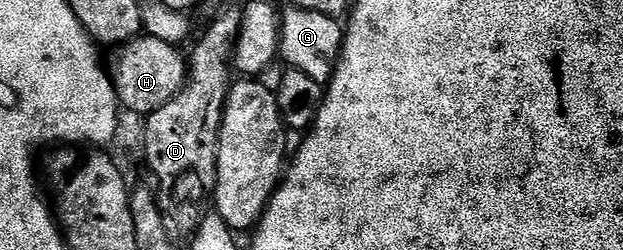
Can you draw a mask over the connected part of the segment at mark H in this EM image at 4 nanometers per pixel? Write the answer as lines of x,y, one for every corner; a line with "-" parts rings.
143,34
116,49
109,73
116,90
120,107
148,117
161,109
178,93
188,79
188,61
174,44
163,42
148,34

